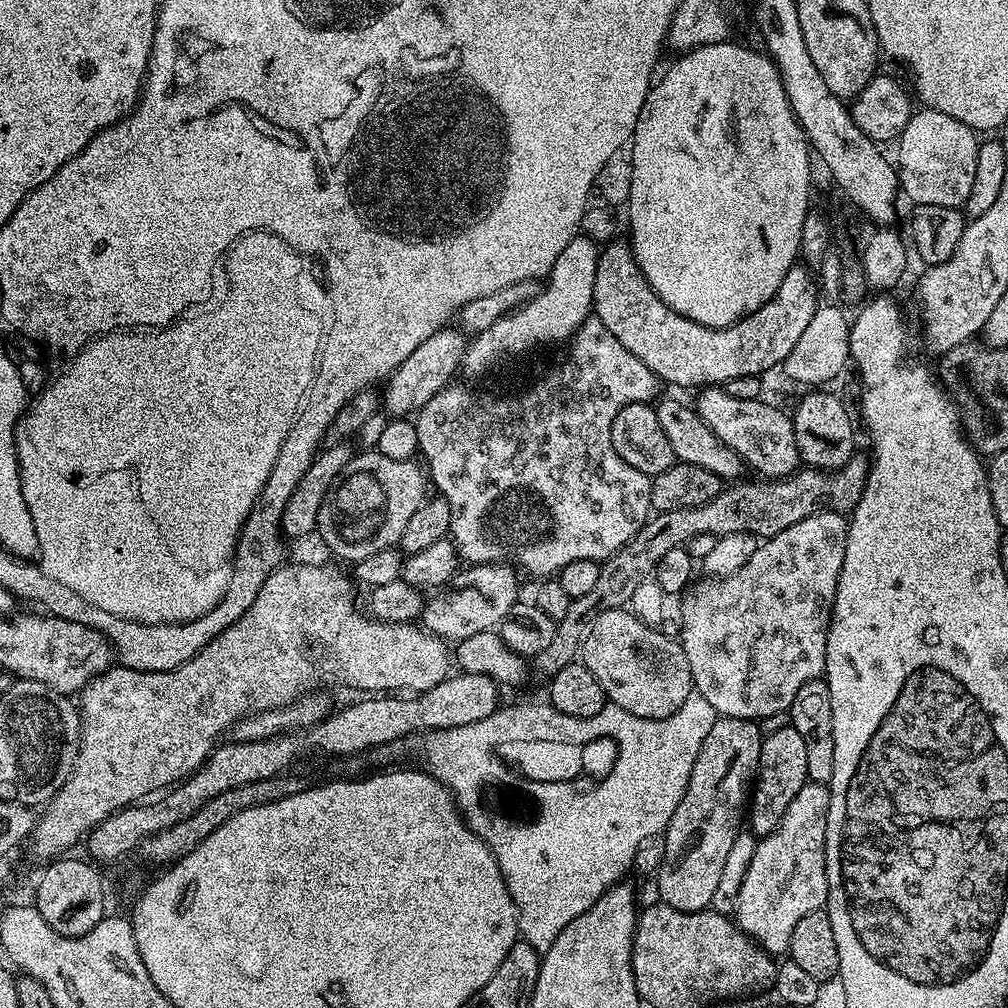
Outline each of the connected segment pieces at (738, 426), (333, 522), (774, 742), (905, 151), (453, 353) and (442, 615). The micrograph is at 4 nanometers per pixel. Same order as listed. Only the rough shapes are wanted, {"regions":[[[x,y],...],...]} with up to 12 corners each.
{"regions":[[[701,387],[700,420],[749,469],[783,480],[801,467],[787,411]],[[353,455],[316,515],[334,555],[399,545],[426,499],[415,459]],[[790,726],[760,741],[746,824],[769,836],[807,783],[806,742]],[[933,108],[895,145],[913,205],[963,209],[977,133]],[[445,326],[386,377],[383,411],[419,412],[453,383],[466,336]],[[474,564],[418,617],[445,642],[499,629],[521,599],[515,567]]]}

